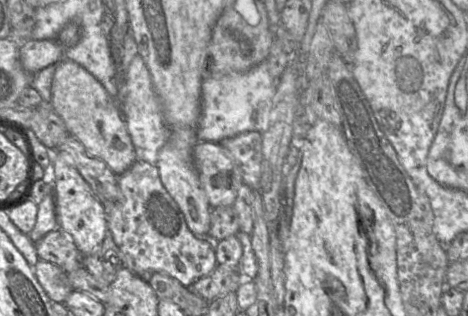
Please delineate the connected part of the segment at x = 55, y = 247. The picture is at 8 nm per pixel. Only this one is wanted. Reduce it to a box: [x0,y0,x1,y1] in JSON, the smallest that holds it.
[34,228,83,273]

